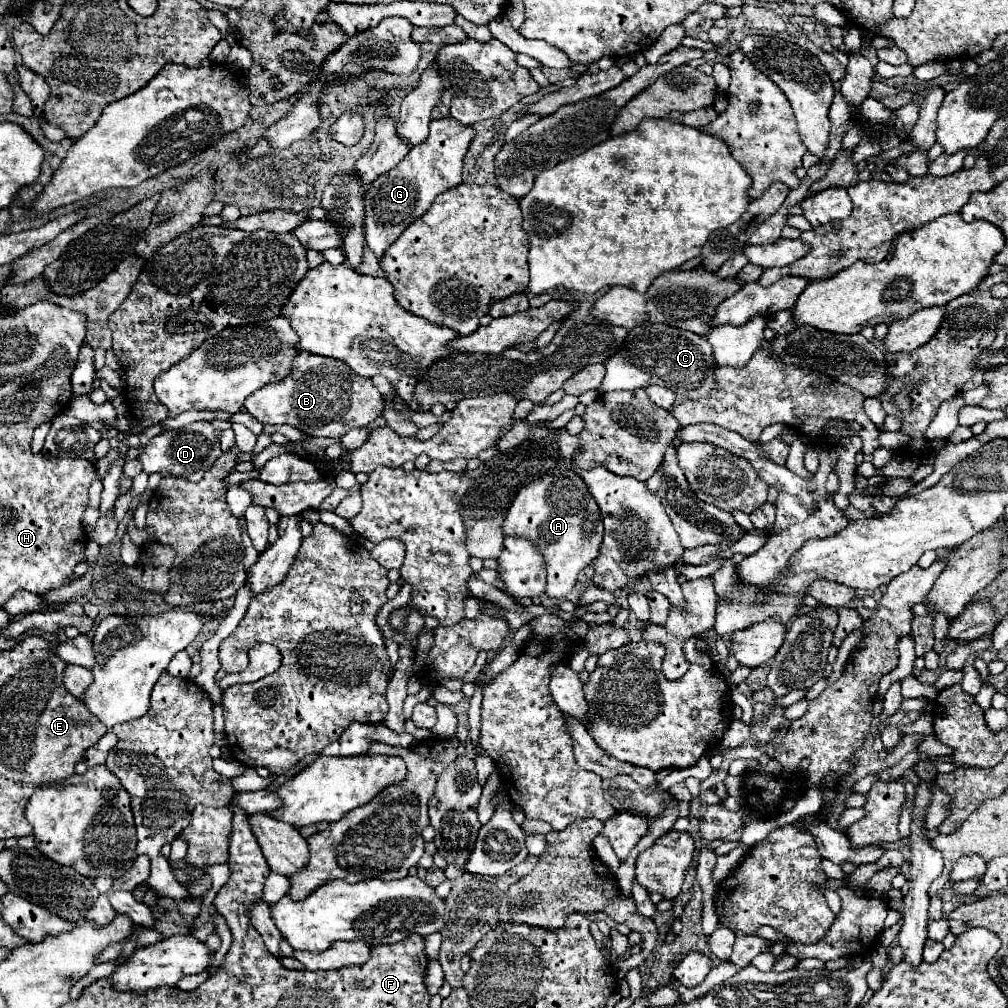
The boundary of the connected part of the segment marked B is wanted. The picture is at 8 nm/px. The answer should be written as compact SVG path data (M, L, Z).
M301 351L293 361L293 375L249 395L245 409L267 425L293 425L313 437L343 437L355 425L369 425L383 413L383 397L369 377L359 377L349 365Z

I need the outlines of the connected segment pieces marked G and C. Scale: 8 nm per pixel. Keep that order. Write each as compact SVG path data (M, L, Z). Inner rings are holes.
M453 117L433 119L427 141L411 147L397 167L371 183L365 193L365 241L377 257L381 257L385 249L427 211L435 195L461 183L463 159L469 143L473 141L473 135L473 127L461 125Z
M645 325L629 331L621 351L617 351L607 363L607 375L599 391L615 389L639 389L649 385L665 385L671 391L685 395L687 399L705 399L715 389L715 369L713 347L707 337L691 331L683 331L667 325Z

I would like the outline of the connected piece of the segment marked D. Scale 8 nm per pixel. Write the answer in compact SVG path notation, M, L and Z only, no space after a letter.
M197 421L197 423L191 423L191 425L187 425L183 429L177 429L177 431L163 431L157 437L153 437L149 441L149 445L139 455L145 473L159 473L163 477L181 475L189 481L201 479L201 475L219 457L221 457L219 431L207 421Z

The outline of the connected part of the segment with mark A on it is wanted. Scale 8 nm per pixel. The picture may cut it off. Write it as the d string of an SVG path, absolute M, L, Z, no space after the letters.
M559 465L555 473L521 487L505 517L503 531L505 535L525 535L537 543L547 563L547 595L565 599L577 581L577 573L591 565L599 553L603 521L583 477L567 465Z

